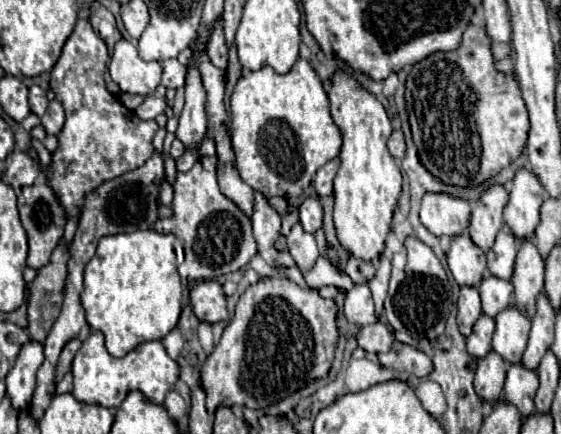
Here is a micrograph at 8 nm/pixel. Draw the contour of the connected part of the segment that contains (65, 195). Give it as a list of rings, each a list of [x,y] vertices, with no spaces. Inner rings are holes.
[[[80,17],[72,35],[66,39],[60,59],[52,69],[50,89],[66,111],[66,123],[60,131],[60,147],[52,153],[52,169],[48,185],[58,195],[66,215],[80,215],[86,193],[100,183],[142,167],[154,153],[152,137],[158,131],[156,121],[142,121],[134,111],[126,109],[104,83],[108,49],[88,19]]]

